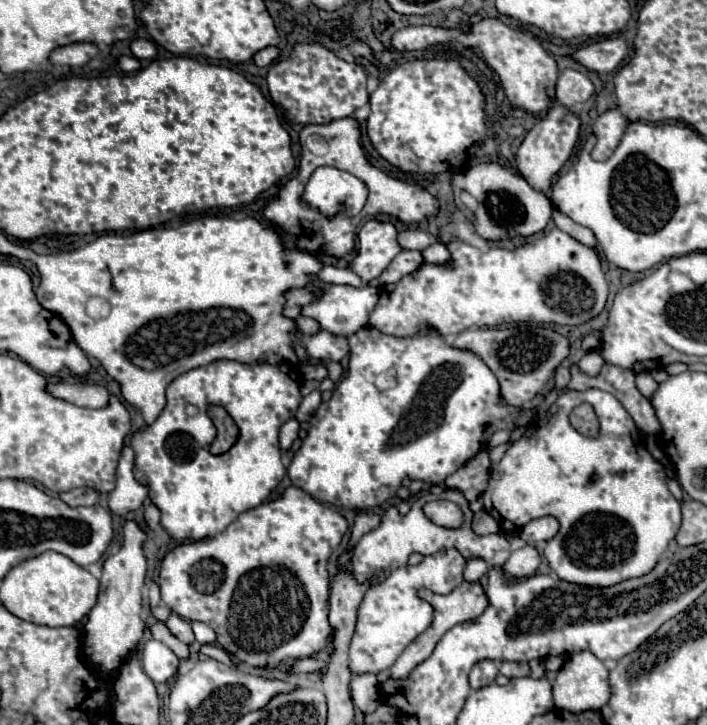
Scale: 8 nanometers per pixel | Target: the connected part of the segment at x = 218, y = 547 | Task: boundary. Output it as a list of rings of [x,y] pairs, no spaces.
[[[290,485],[284,489],[284,493],[280,493],[276,499],[264,501],[254,509],[248,509],[244,513],[240,513],[236,517],[236,521],[232,521],[222,533],[218,533],[214,539],[210,541],[198,541],[198,543],[182,543],[176,549],[172,549],[162,565],[160,565],[160,573],[158,573],[158,583],[160,583],[160,591],[162,591],[162,603],[174,611],[178,617],[186,619],[186,621],[202,621],[206,625],[210,625],[216,635],[218,635],[218,643],[232,655],[232,659],[242,661],[244,665],[250,667],[280,667],[282,661],[286,661],[288,657],[294,659],[302,659],[302,657],[310,657],[316,655],[320,651],[326,649],[326,645],[330,643],[330,637],[334,633],[332,625],[328,623],[328,557],[336,551],[336,547],[342,543],[342,537],[348,529],[348,521],[340,511],[332,511],[332,507],[318,503],[316,499],[312,499],[308,493],[304,493],[302,489]]]

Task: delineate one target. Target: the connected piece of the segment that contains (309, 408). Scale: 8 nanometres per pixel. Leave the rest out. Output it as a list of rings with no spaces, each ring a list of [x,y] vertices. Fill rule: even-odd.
[[[312,391],[310,395],[306,395],[304,399],[302,399],[302,403],[300,403],[300,407],[298,407],[298,413],[296,413],[296,419],[302,423],[302,421],[308,421],[312,415],[314,415],[314,411],[318,409],[318,405],[320,405],[320,391]]]

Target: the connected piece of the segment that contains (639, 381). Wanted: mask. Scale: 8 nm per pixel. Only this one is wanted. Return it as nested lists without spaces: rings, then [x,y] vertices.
[[[638,373],[636,375],[636,387],[644,397],[650,397],[658,389],[658,383],[650,377],[650,373]]]

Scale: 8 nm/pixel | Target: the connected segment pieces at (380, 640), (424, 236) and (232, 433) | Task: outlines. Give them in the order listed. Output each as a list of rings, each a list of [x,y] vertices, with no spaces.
[[[444,549],[434,555],[424,557],[424,561],[416,567],[400,567],[392,571],[382,583],[370,585],[362,599],[362,607],[358,609],[358,623],[350,645],[350,671],[352,673],[378,673],[384,671],[398,659],[398,655],[414,641],[426,627],[432,623],[434,607],[418,597],[418,589],[426,587],[438,595],[446,595],[454,591],[464,579],[466,559],[456,549]]]
[[[406,229],[398,235],[398,243],[402,249],[412,249],[412,251],[424,251],[426,247],[438,243],[438,237],[424,231],[424,229]]]
[[[208,407],[208,415],[218,429],[216,439],[210,445],[210,453],[222,455],[222,453],[230,451],[230,447],[238,441],[238,425],[232,421],[232,417],[222,407]]]

